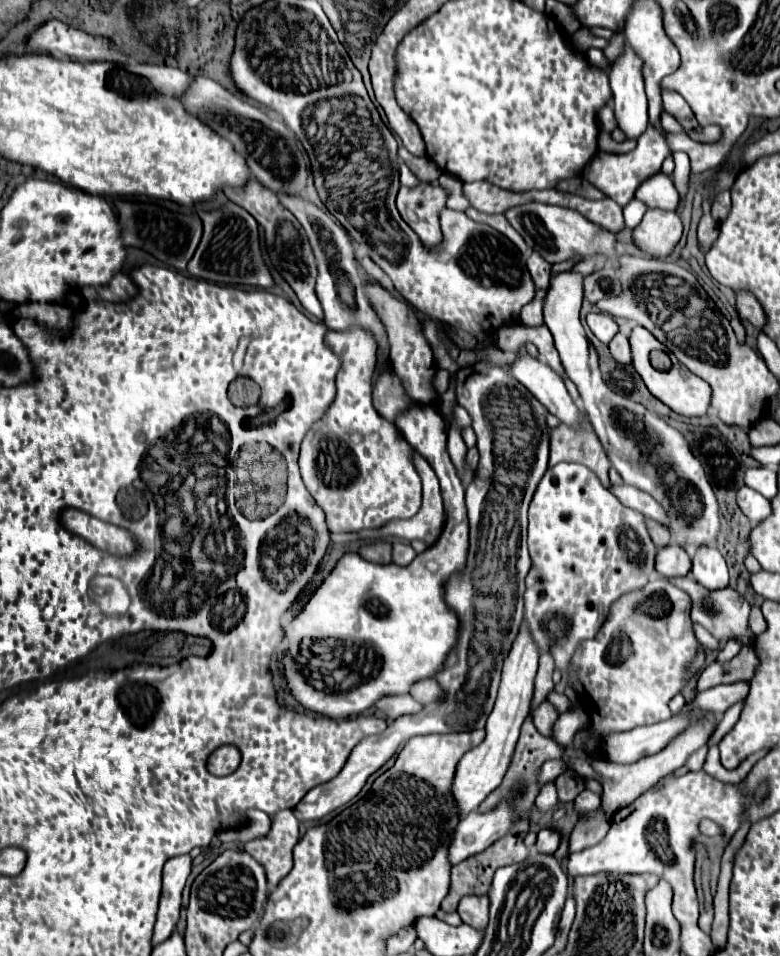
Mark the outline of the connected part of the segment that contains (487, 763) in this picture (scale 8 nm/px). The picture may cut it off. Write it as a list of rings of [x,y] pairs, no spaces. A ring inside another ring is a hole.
[[[522,623],[520,633],[504,661],[498,699],[496,699],[496,705],[486,723],[486,739],[478,747],[470,749],[460,759],[458,769],[456,769],[454,799],[458,801],[458,807],[462,809],[462,817],[466,813],[470,813],[472,809],[476,809],[486,799],[486,795],[492,793],[502,783],[506,769],[512,761],[520,725],[526,719],[526,715],[530,713],[530,699],[532,699],[532,691],[534,691],[536,671],[538,671],[538,647],[534,645],[534,641],[530,641],[530,633],[526,633],[526,623]]]

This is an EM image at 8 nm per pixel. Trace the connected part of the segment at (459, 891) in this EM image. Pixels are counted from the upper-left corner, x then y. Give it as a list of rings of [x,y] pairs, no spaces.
[[[522,821],[522,825],[518,825],[518,829],[514,829],[514,833],[508,833],[506,837],[502,837],[502,841],[496,841],[494,845],[490,845],[486,851],[478,853],[478,855],[472,855],[468,859],[464,859],[462,863],[454,865],[452,867],[452,883],[450,883],[450,891],[446,895],[446,899],[442,901],[442,911],[446,913],[452,913],[456,911],[458,903],[462,897],[466,895],[486,895],[490,885],[492,885],[492,877],[494,877],[494,871],[498,867],[504,867],[504,865],[512,865],[512,863],[522,863],[526,857],[528,857],[528,849],[526,845],[522,843],[522,837],[528,833],[528,821]]]

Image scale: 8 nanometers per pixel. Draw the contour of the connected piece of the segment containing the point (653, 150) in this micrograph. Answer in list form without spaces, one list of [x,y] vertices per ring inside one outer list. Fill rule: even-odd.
[[[648,127],[640,137],[637,139],[637,146],[634,151],[630,153],[624,153],[624,155],[616,155],[616,153],[604,153],[600,151],[598,157],[594,157],[594,161],[590,161],[590,165],[586,165],[586,173],[584,177],[594,185],[598,187],[602,193],[606,193],[610,199],[614,199],[618,205],[626,205],[632,197],[634,197],[634,191],[638,189],[638,185],[648,179],[650,175],[658,173],[662,161],[672,155],[672,149],[668,147],[666,143],[666,135],[662,131],[658,131],[656,127]]]

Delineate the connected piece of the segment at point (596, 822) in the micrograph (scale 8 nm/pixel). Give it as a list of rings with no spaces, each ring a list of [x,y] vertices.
[[[584,813],[588,815],[588,821],[578,823],[570,835],[570,851],[582,851],[590,845],[596,845],[610,827],[610,821],[602,813]]]

